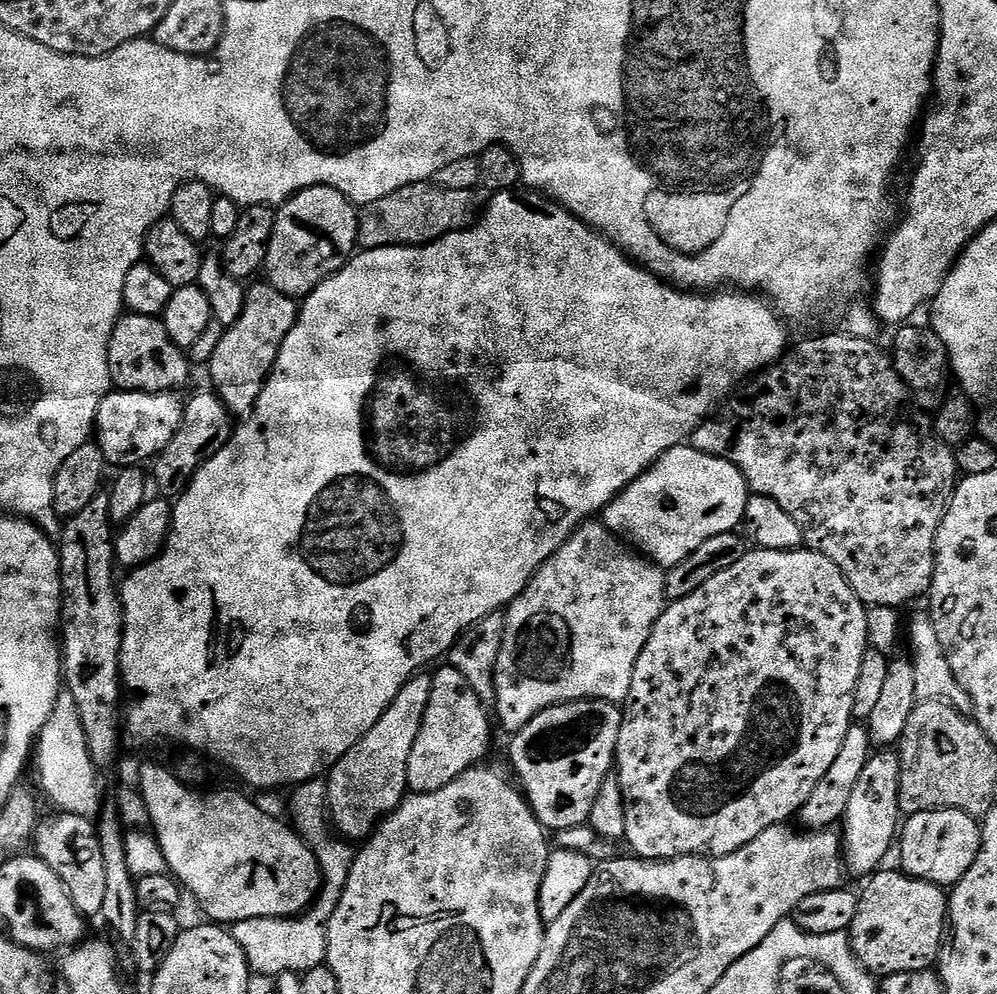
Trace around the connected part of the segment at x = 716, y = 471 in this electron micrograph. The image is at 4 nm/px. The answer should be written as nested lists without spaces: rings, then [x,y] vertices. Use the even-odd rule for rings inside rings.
[[[681,446],[670,449],[658,463],[647,468],[634,482],[630,482],[626,490],[619,492],[604,507],[602,523],[625,544],[639,550],[652,563],[667,570],[694,554],[694,550],[698,550],[702,542],[710,542],[710,538],[718,538],[718,534],[737,531],[744,523],[749,495],[744,475],[733,464],[710,454],[702,454],[697,448]]]

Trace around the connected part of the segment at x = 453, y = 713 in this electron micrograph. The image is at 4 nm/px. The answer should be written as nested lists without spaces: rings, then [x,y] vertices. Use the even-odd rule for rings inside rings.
[[[451,666],[440,667],[435,669],[437,672],[432,676],[430,706],[426,706],[422,730],[418,730],[414,750],[410,750],[408,786],[413,793],[433,792],[454,782],[454,778],[458,778],[467,768],[477,767],[492,744],[493,721],[489,709],[480,701],[478,694],[470,690],[466,678],[462,678],[458,670]]]

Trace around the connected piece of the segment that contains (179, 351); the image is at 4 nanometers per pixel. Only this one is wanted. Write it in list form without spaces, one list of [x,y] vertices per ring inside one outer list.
[[[121,315],[110,334],[108,365],[113,385],[121,392],[176,392],[194,371],[185,349],[170,342],[163,319],[155,316]]]

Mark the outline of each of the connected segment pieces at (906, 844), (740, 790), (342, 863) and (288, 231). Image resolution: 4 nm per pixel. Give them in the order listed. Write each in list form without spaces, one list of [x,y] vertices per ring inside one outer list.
[[[939,808],[909,816],[898,832],[899,867],[908,875],[931,884],[957,884],[966,870],[974,866],[974,858],[978,858],[981,827],[977,817],[953,808]]]
[[[753,547],[722,574],[714,574],[706,586],[698,586],[694,594],[671,601],[658,618],[630,682],[630,694],[622,705],[624,717],[618,730],[618,746],[614,774],[620,779],[626,806],[624,840],[642,860],[677,860],[683,856],[725,856],[742,850],[746,842],[754,842],[762,830],[791,821],[810,798],[814,786],[834,766],[834,758],[842,750],[842,741],[851,730],[854,717],[854,686],[858,686],[858,670],[868,652],[868,608],[854,594],[850,582],[822,554],[811,550],[783,552]]]
[[[323,779],[308,780],[299,785],[292,796],[292,820],[297,832],[306,838],[322,869],[323,884],[318,899],[307,914],[299,918],[271,920],[250,918],[231,925],[232,936],[242,946],[248,959],[248,967],[257,977],[275,978],[283,972],[306,973],[328,959],[328,923],[342,898],[342,889],[350,878],[354,848],[349,841],[337,838],[330,831],[328,810],[328,786]]]
[[[328,184],[295,192],[276,208],[274,234],[262,269],[274,290],[293,298],[309,296],[322,281],[330,278],[352,259],[358,245],[358,208]]]

